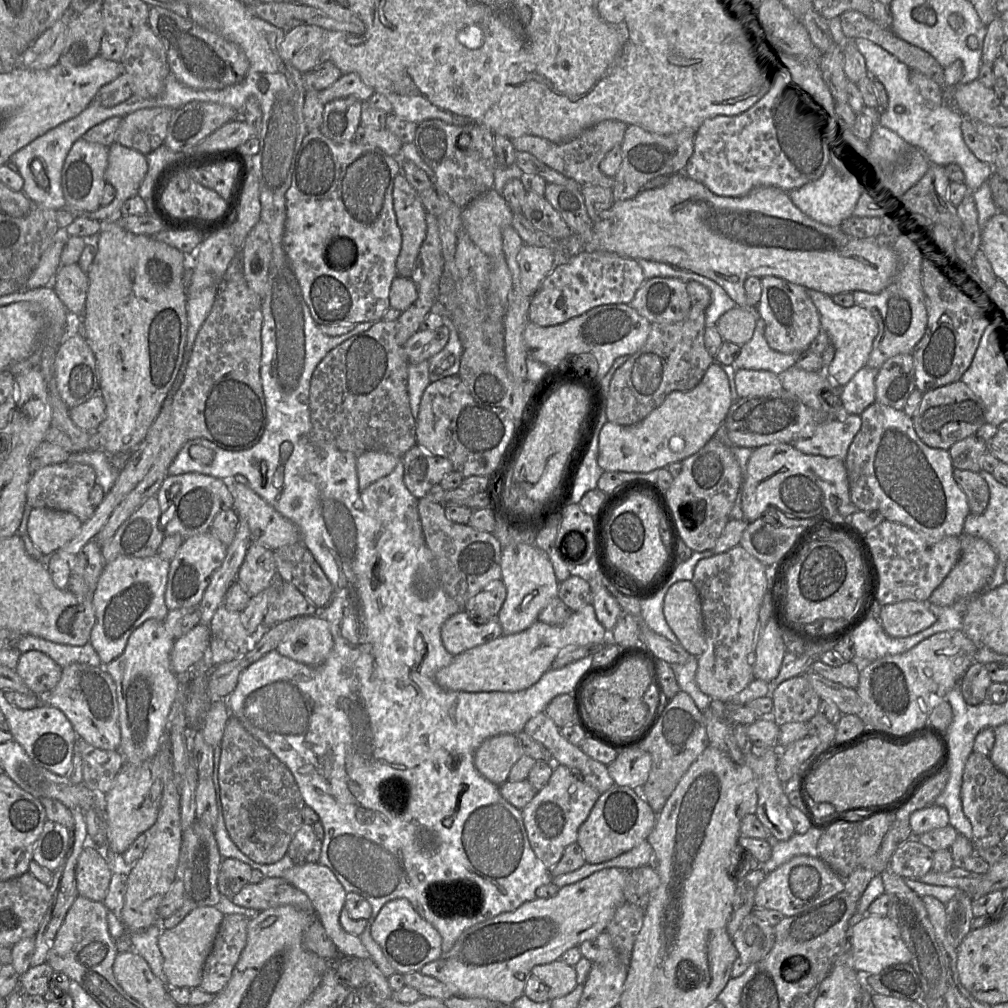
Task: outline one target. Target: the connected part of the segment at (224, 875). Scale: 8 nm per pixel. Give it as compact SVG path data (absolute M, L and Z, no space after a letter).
M224 858L218 874L218 889L221 896L231 898L246 886L251 877L252 868L234 858Z

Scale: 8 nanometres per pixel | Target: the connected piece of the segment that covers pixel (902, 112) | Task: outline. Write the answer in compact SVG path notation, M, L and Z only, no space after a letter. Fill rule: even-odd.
M861 37L850 40L853 40L863 55L869 74L882 83L887 92L888 105L881 109L879 124L897 133L909 145L921 150L931 164L943 167L951 163L957 164L964 174L964 183L970 192L988 181L993 169L989 164L979 160L966 145L961 131L963 115L945 103L934 106L933 102L928 102L910 82L911 69L878 44Z

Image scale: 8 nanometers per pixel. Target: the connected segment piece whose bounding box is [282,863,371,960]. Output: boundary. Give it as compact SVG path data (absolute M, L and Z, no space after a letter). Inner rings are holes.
M320 863L294 864L285 871L282 878L307 895L313 905L316 916L321 921L327 936L335 944L340 955L351 956L361 960L371 958L359 937L347 933L339 922L339 916L344 908L347 892L330 869Z

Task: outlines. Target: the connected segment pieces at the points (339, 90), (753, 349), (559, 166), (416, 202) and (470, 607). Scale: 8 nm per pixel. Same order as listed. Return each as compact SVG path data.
M356 73L342 74L331 86L319 91L319 99L323 104L340 98L355 98L366 102L375 90L362 81Z
M758 317L752 338L741 346L741 351L731 364L735 371L740 369L767 370L781 374L803 355L801 353L785 354L773 350L765 338L765 323Z
M619 120L601 121L580 133L571 140L555 143L537 136L520 136L510 139L518 152L528 152L553 170L573 179L580 186L591 185L612 189L614 178L600 170L600 163L605 155L615 146L620 146L626 133L627 125Z
M399 172L393 184L393 207L401 230L401 249L396 260L399 277L411 278L421 245L426 237L426 210L416 191Z
M500 580L489 583L481 592L469 599L464 609L472 621L482 625L491 620L498 620L498 613L506 599L506 587Z

